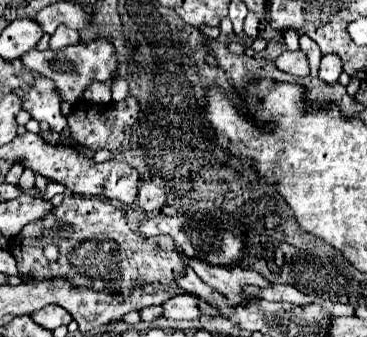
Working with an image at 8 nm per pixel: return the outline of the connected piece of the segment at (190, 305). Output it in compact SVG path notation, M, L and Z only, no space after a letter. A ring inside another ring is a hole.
M189 293L177 295L169 301L165 301L161 307L163 307L161 317L165 317L165 319L197 319L197 317L201 317L197 297L193 297Z

